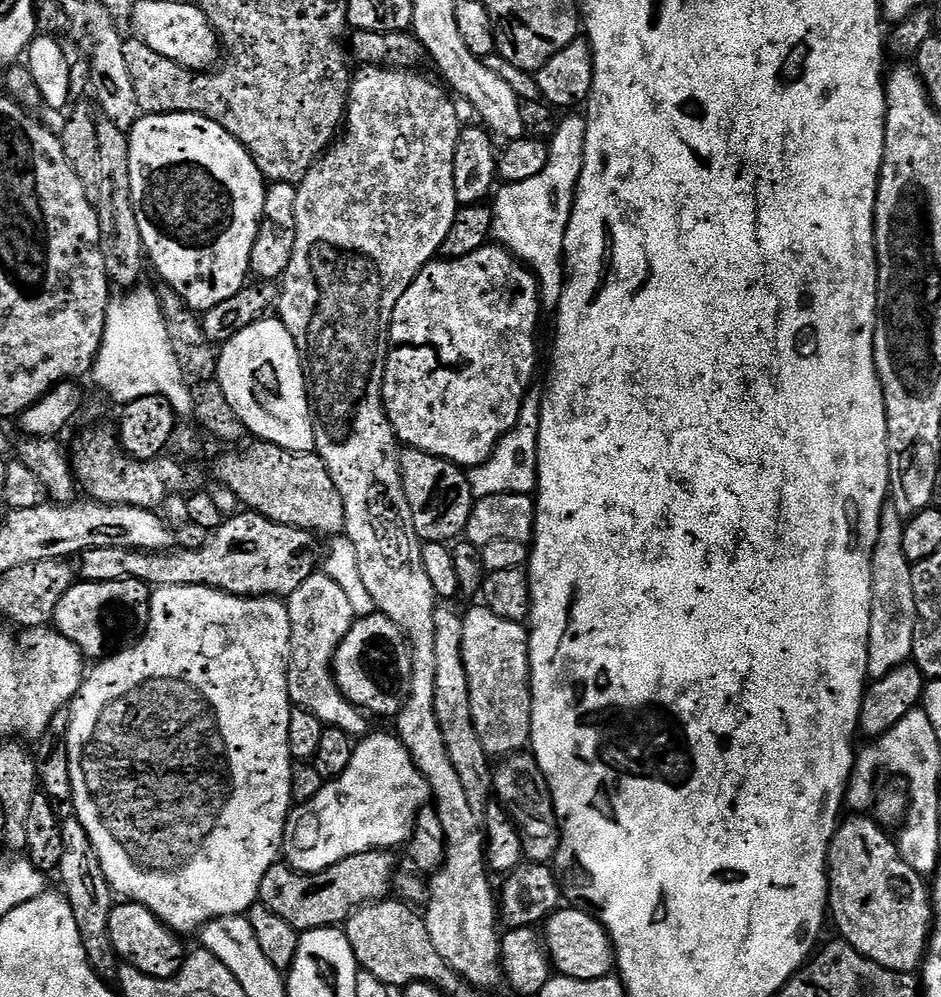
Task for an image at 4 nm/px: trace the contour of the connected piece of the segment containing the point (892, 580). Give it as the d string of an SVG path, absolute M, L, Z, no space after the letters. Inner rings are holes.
M891 502L885 503L880 515L878 542L874 546L874 558L872 559L872 605L870 606L870 642L868 643L868 675L872 680L881 680L886 674L890 674L890 670L912 660L916 599L914 598L912 565L908 563L906 550L902 550L905 523L905 517L898 514L896 507Z

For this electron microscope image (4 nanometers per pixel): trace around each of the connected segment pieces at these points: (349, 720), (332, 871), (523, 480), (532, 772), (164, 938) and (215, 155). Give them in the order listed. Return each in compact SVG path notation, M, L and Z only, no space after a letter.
M317 570L312 573L298 590L294 590L292 596L287 597L288 613L290 614L290 658L288 659L288 693L295 707L302 710L310 710L314 718L318 718L325 726L337 728L353 738L363 738L369 735L369 717L361 709L358 709L338 690L336 679L332 673L332 659L346 634L350 634L352 625L356 623L357 616L354 614L354 606L350 606L350 598L334 578L325 576L323 571Z
M388 850L359 852L326 870L313 873L298 872L287 862L277 862L262 878L259 903L274 910L278 918L286 918L286 922L301 934L343 925L356 909L385 899L393 891L398 867L392 856L395 855Z
M529 391L528 397L520 411L520 420L512 431L507 432L492 451L490 459L468 472L468 481L472 487L473 497L479 498L490 494L503 492L522 492L532 494L536 492L538 478L538 430L540 429L540 402L542 396L539 391Z
M523 750L503 757L495 765L492 774L492 786L495 799L508 811L508 815L512 817L512 823L515 824L516 829L524 837L525 857L533 864L551 865L555 861L556 851L560 849L560 834L556 818L556 807L552 801L546 778L542 774L535 756L532 755L531 751Z
M120 902L110 914L110 942L125 965L142 970L142 974L165 980L180 973L186 951L179 935L163 924L146 906Z
M179 112L178 114L166 114L154 116L151 114L141 115L136 124L128 132L130 142L130 185L133 194L134 214L137 215L138 231L144 243L144 251L147 259L156 267L156 272L163 283L169 284L181 298L192 307L192 311L203 314L214 306L226 302L226 298L234 298L238 290L244 287L250 276L250 250L254 250L256 235L260 229L260 220L264 217L264 193L266 191L266 177L258 170L256 160L244 149L238 141L218 122L214 122L205 116Z

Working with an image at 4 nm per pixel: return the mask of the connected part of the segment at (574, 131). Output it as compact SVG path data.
M568 114L568 116L559 121L556 125L556 132L550 138L548 144L548 161L546 167L539 173L534 174L534 178L526 178L526 182L514 182L513 184L504 184L503 187L495 193L494 201L491 205L492 210L492 236L494 237L495 243L499 247L508 249L513 256L524 261L529 268L532 269L532 273L536 275L536 279L540 282L540 302L545 309L555 310L560 304L560 299L564 293L564 281L566 279L566 261L564 258L564 243L566 242L566 230L568 229L568 223L570 222L570 214L572 213L572 203L576 201L576 184L580 181L580 175L582 174L582 166L584 165L584 147L586 146L586 126L588 125L587 119L583 115L572 116L576 114Z

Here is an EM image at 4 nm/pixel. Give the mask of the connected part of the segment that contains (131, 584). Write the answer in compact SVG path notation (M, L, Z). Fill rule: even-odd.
M141 580L73 583L72 588L62 594L62 602L58 602L54 617L55 631L70 638L70 642L74 642L74 646L78 646L80 653L89 661L99 662L109 655L115 640L120 643L117 645L124 646L133 637L143 636L150 622L152 593L153 589Z

